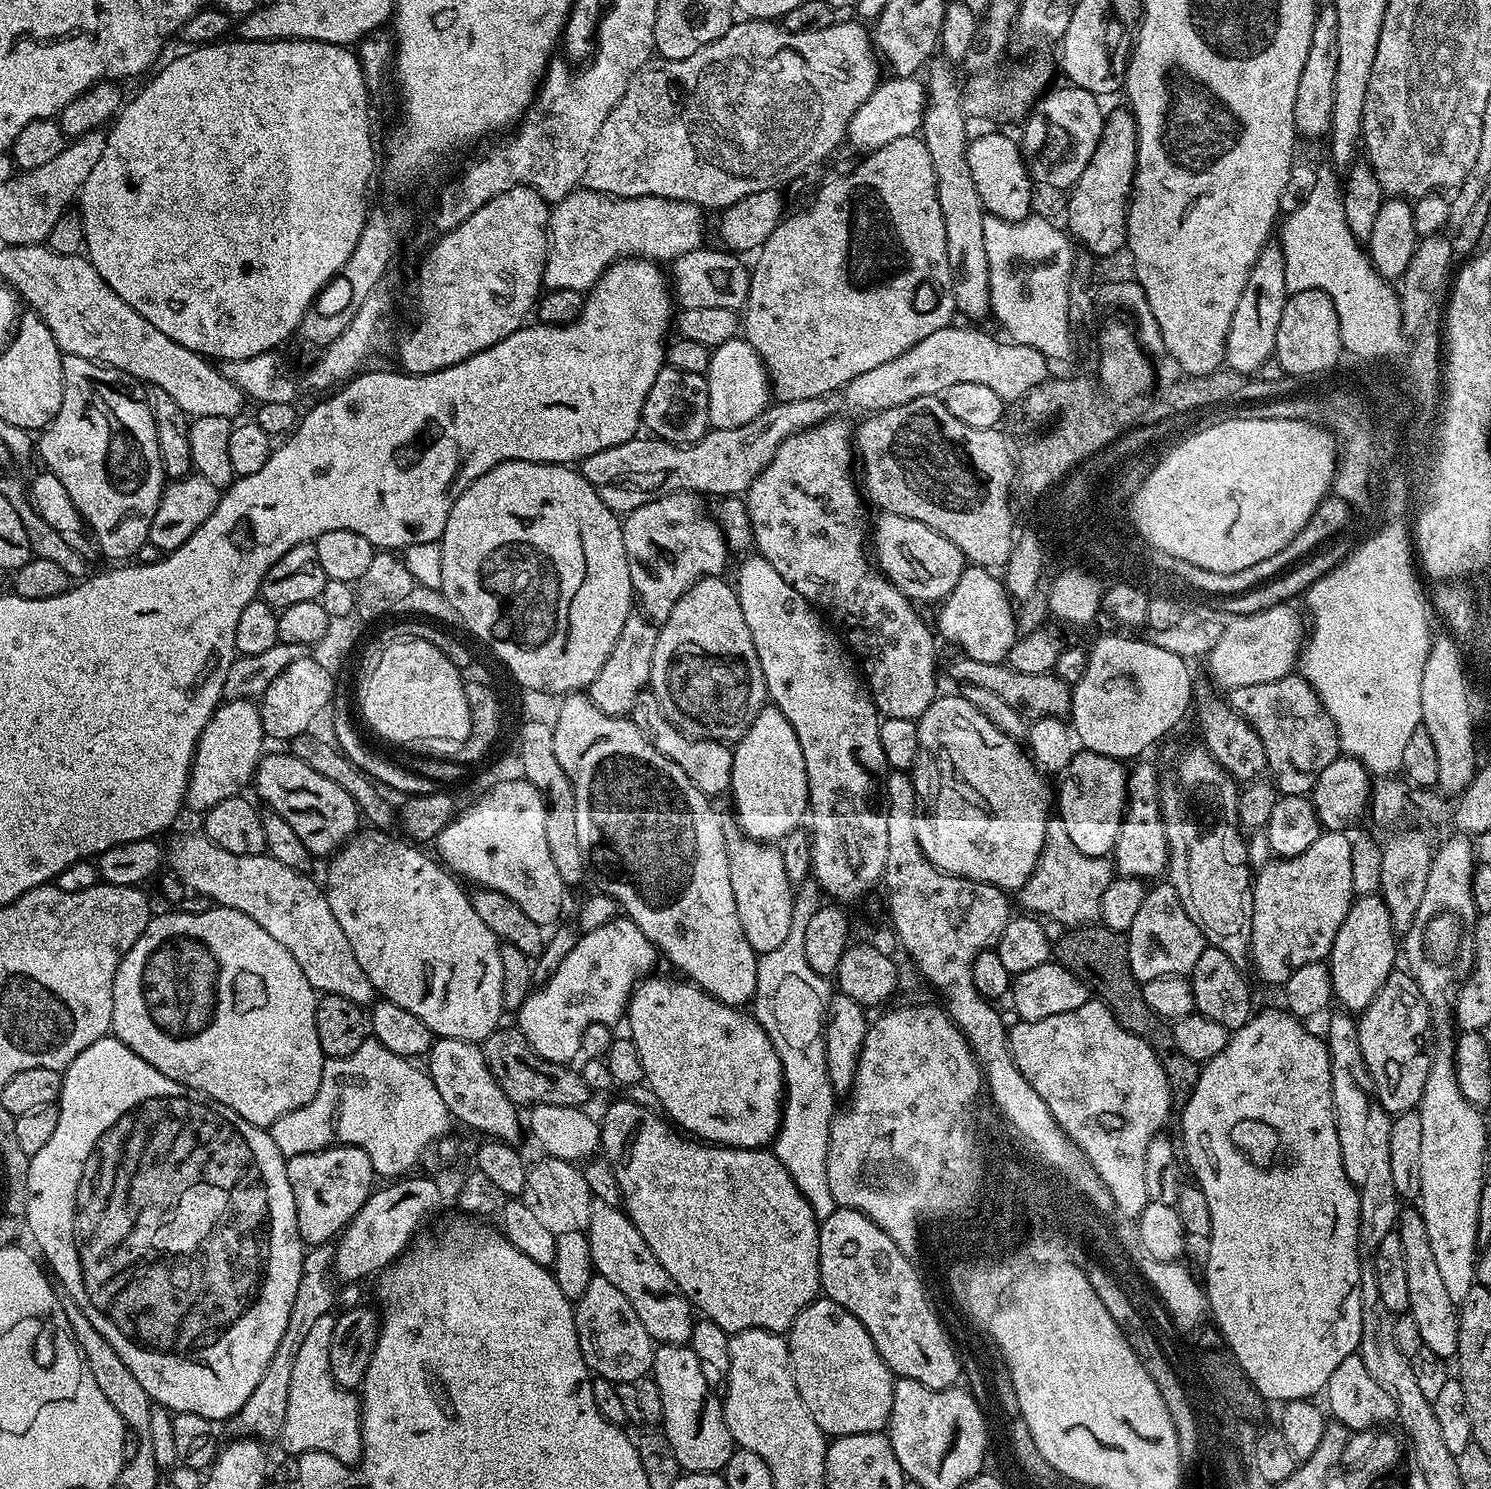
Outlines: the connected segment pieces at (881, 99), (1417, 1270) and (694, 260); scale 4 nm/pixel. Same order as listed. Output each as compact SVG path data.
M913 76L889 77L877 85L866 102L851 116L847 141L861 152L869 152L897 138L915 135L923 125L925 107L926 86L921 79Z
M1405 1207L1397 1219L1394 1230L1398 1238L1402 1238L1402 1256L1406 1258L1406 1287L1410 1293L1407 1315L1414 1318L1426 1348L1445 1358L1455 1357L1460 1329L1458 1308L1450 1302L1449 1292L1442 1283L1437 1260L1434 1259L1434 1250L1430 1250L1430 1238L1426 1238L1426 1222L1419 1207Z
M701 246L686 254L677 256L670 264L670 287L677 305L686 308L698 306L722 306L723 308L743 309L750 294L749 265L743 264L741 257L723 247Z

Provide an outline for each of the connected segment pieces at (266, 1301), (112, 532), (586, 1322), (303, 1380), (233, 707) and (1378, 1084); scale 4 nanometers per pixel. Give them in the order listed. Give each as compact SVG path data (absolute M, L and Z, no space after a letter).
M111 1034L94 1042L94 1046L86 1046L86 1050L82 1050L82 1054L78 1054L78 1058L74 1058L74 1062L64 1069L58 1107L60 1113L54 1135L28 1162L26 1228L29 1233L32 1231L40 1247L39 1255L43 1263L58 1284L60 1279L59 1287L64 1287L66 1295L82 1306L82 1314L90 1318L94 1330L98 1330L98 1334L114 1346L118 1358L126 1362L130 1374L134 1374L142 1390L146 1390L149 1401L173 1414L202 1414L202 1418L213 1422L228 1420L231 1416L233 1419L242 1406L246 1406L246 1398L254 1394L254 1386L262 1382L262 1374L266 1366L270 1366L270 1358L286 1330L290 1306L298 1290L298 1278L302 1278L306 1251L296 1221L286 1158L278 1146L274 1146L271 1131L259 1124L246 1122L246 1118L239 1116L230 1106L222 1106L222 1102L211 1100L207 1094L174 1082L166 1074L154 1070L150 1062L138 1058L134 1050Z
M67 354L62 359L62 406L58 414L38 436L38 456L44 459L43 467L53 472L66 486L70 502L78 510L90 529L95 547L108 562L128 562L148 543L150 522L158 510L160 495L164 492L166 477L162 466L162 454L158 448L158 430L154 426L154 414L147 399L128 389L129 381L124 373L107 364L98 364L90 358L78 358Z
M599 1274L592 1275L586 1294L575 1301L574 1311L578 1346L593 1376L601 1376L615 1384L635 1384L651 1373L657 1345L652 1336L646 1334L646 1326L642 1326L642 1318L638 1318L626 1294L622 1294L614 1282L606 1282L606 1278Z
M331 1315L318 1318L318 1323L310 1326L310 1335L305 1339L303 1348L298 1350L300 1362L294 1362L294 1371L290 1377L290 1398L286 1402L286 1422L282 1433L284 1448L291 1454L308 1452L312 1448L322 1448L326 1454L334 1454L343 1464L352 1466L361 1459L364 1439L360 1437L360 1402L355 1391L348 1391L335 1384L330 1370L330 1342L335 1319Z
M251 699L221 703L210 722L206 722L206 730L202 730L196 743L196 758L188 775L187 807L203 814L218 806L218 802L226 802L226 798L243 793L243 788L253 783L256 767L265 751L264 744L266 737L260 710Z
M1394 970L1389 974L1370 1006L1359 1013L1356 1029L1376 1101L1389 1114L1413 1111L1419 1105L1422 1090L1426 1090L1434 1051L1434 1029L1426 998L1422 998L1422 990L1411 972Z

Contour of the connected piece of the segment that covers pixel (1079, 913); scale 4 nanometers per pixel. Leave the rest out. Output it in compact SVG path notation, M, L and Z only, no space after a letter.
M1052 818L1048 821L1048 833L1044 839L1044 849L1038 858L1038 862L1034 866L1034 870L1028 875L1027 882L1018 890L1020 896L1020 904L1025 913L1035 914L1037 917L1048 917L1050 919L1057 919L1066 926L1087 926L1095 924L1100 919L1100 903L1102 902L1102 894L1106 894L1106 886L1110 886L1110 882L1114 879L1114 868L1110 863L1108 856L1087 856L1082 854L1082 850L1078 850L1078 846L1074 846L1074 842L1070 842L1070 834L1066 834L1066 826L1058 818Z

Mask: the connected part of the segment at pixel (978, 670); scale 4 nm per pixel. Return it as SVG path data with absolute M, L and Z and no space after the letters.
M960 654L957 660L952 660L948 664L948 676L956 680L957 685L974 684L986 686L993 694L998 694L1002 702L1014 706L1018 711L1031 714L1033 717L1054 716L1067 717L1072 711L1072 691L1073 689L1066 681L1060 680L1055 674L1020 673L1012 668L1007 662L991 664L990 662L978 662L974 658Z

